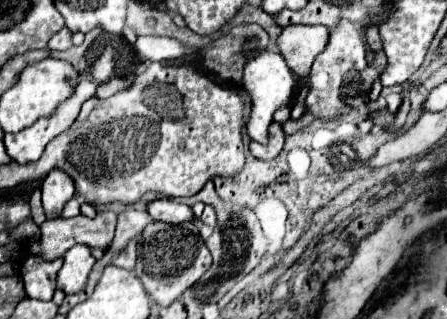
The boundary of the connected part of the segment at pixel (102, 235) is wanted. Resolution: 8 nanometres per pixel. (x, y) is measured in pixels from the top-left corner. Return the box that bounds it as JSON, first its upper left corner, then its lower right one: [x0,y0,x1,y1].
[40,212,116,260]

